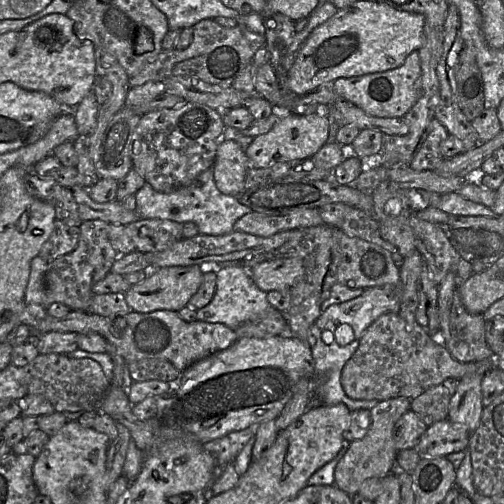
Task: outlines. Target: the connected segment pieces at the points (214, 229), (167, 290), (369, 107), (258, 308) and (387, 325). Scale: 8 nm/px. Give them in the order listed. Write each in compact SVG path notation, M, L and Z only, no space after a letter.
M213 165L199 174L191 184L179 187L170 193L156 191L150 184L145 183L135 196L135 212L140 219L166 219L181 224L193 222L201 235L230 234L234 231L235 222L243 215L252 212L239 202L237 196L225 195L218 190L214 181Z
M199 265L172 266L150 269L142 282L135 284L125 293L125 300L133 312L150 313L158 310L178 312L199 289L206 269Z
M418 51L411 52L398 68L350 78L338 78L332 85L342 100L352 103L371 116L404 117L421 94L421 67Z
M227 264L227 266L216 269L215 273L215 295L208 305L196 311L196 320L220 323L235 330L242 323L257 319L272 307L267 301L267 293L256 286L249 269L242 264Z
M397 312L384 313L363 333L359 346L341 372L341 386L354 400L383 401L396 397L410 400L430 387L442 385L448 378L460 380L466 375L485 375L494 367L495 356L478 362L455 360L438 338L429 336L416 322L406 324Z

